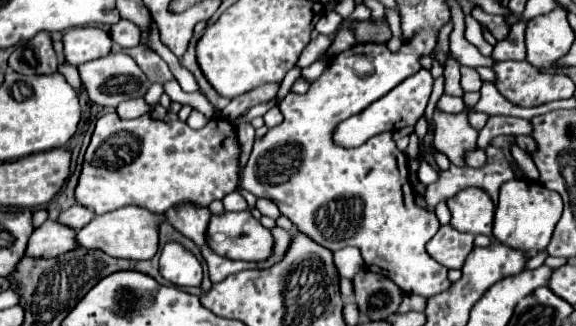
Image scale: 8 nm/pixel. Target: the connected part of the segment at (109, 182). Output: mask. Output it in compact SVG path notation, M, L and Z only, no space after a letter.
M155 107L153 113L137 119L121 119L117 113L107 113L97 121L89 149L85 153L83 171L79 185L75 189L75 199L79 205L93 209L97 215L115 211L127 205L147 207L153 213L165 213L173 207L191 203L199 207L209 207L211 201L223 199L237 187L239 179L239 157L241 143L237 131L227 119L211 119L203 129L191 129L177 115Z

